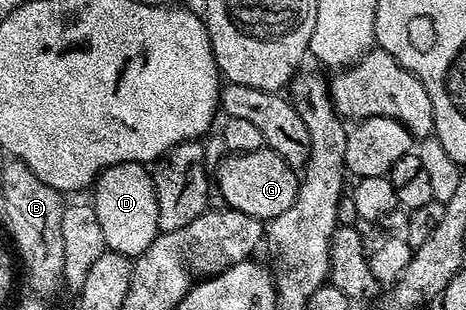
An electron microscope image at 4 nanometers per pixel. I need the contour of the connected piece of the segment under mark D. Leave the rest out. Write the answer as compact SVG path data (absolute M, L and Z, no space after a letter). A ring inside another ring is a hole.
M120 163L106 167L97 176L91 194L106 248L130 257L142 255L159 233L159 205L150 168L143 163Z

